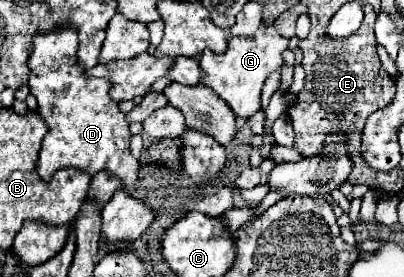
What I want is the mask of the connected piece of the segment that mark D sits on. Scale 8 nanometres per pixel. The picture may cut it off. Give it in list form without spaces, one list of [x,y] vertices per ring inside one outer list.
[[[70,23],[34,37],[34,51],[28,63],[28,85],[30,93],[38,99],[38,111],[42,119],[48,123],[48,133],[42,141],[36,171],[42,179],[50,179],[60,167],[76,167],[90,175],[106,169],[116,177],[122,177],[128,193],[134,193],[140,163],[130,153],[130,131],[126,115],[108,95],[114,83],[106,77],[86,77],[86,67],[76,59],[76,49],[78,29]]]

